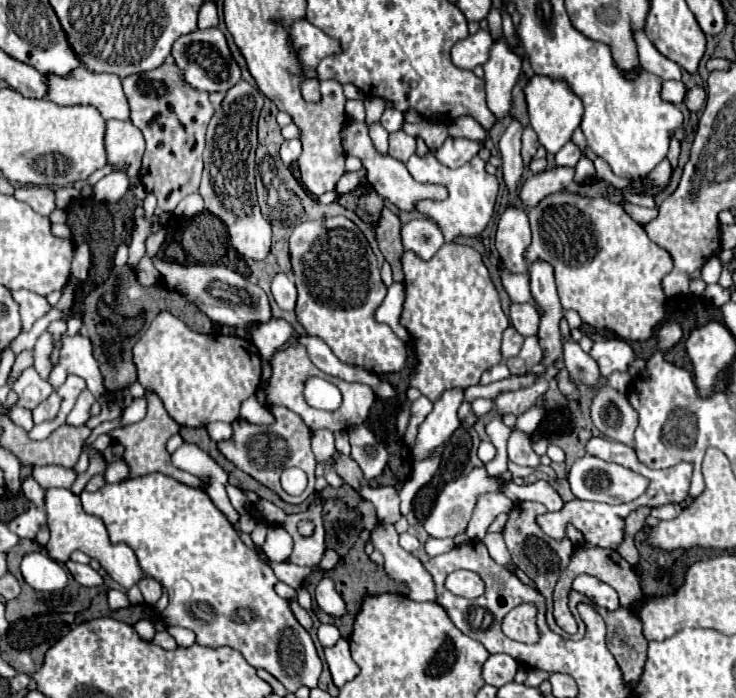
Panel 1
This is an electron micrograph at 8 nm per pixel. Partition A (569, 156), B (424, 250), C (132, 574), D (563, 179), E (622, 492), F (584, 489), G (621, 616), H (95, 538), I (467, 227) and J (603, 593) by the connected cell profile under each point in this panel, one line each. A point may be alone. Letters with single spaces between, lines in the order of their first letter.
A
B
C H
D
E F
G
I
J

